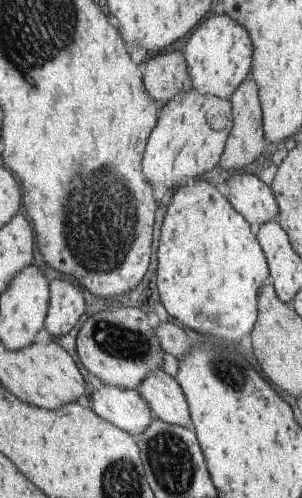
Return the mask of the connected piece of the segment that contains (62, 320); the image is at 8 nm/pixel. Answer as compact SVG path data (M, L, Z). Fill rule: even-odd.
M63 278L50 281L50 305L45 330L53 338L69 334L87 312L87 302L79 285Z

